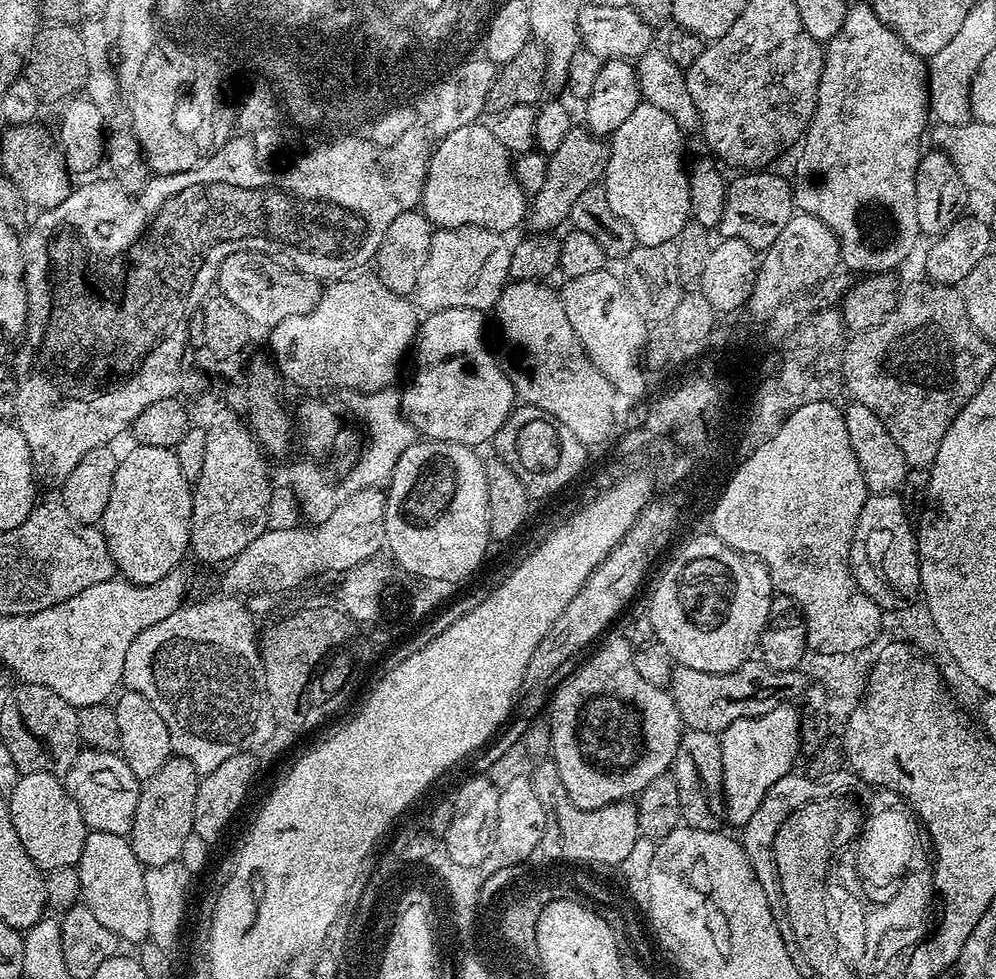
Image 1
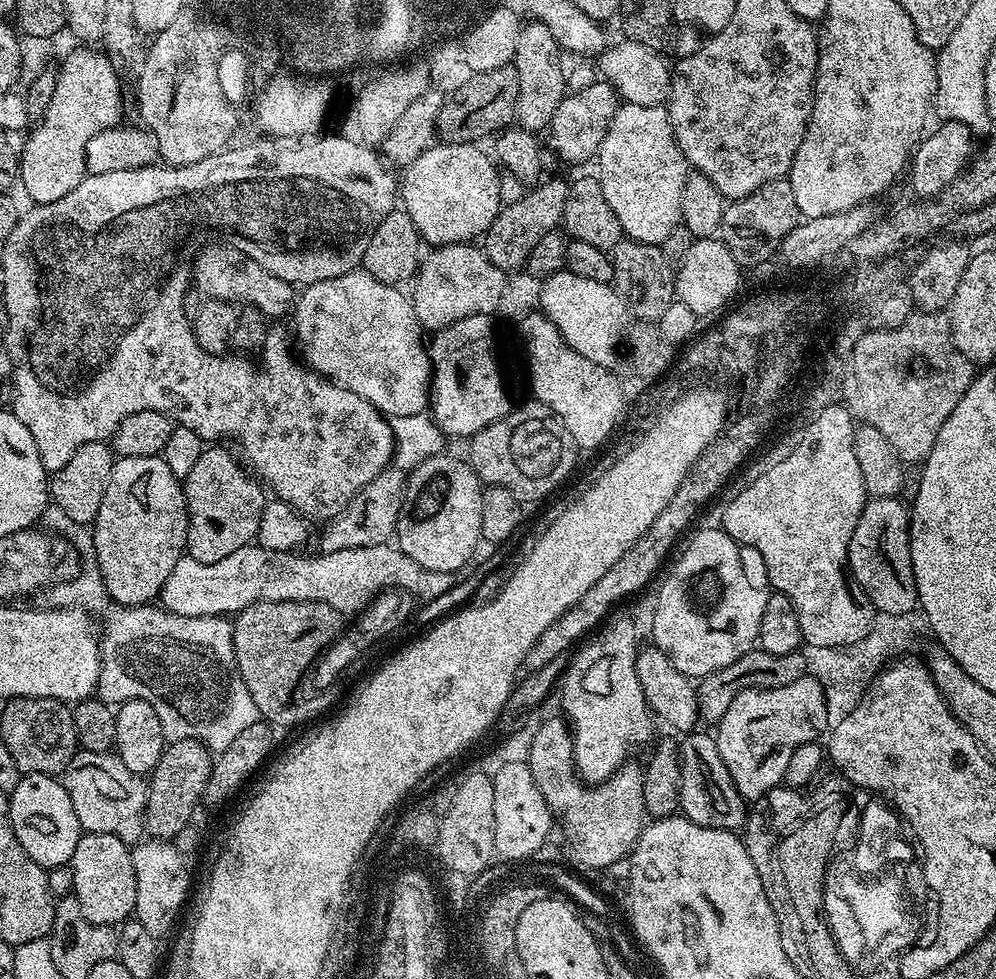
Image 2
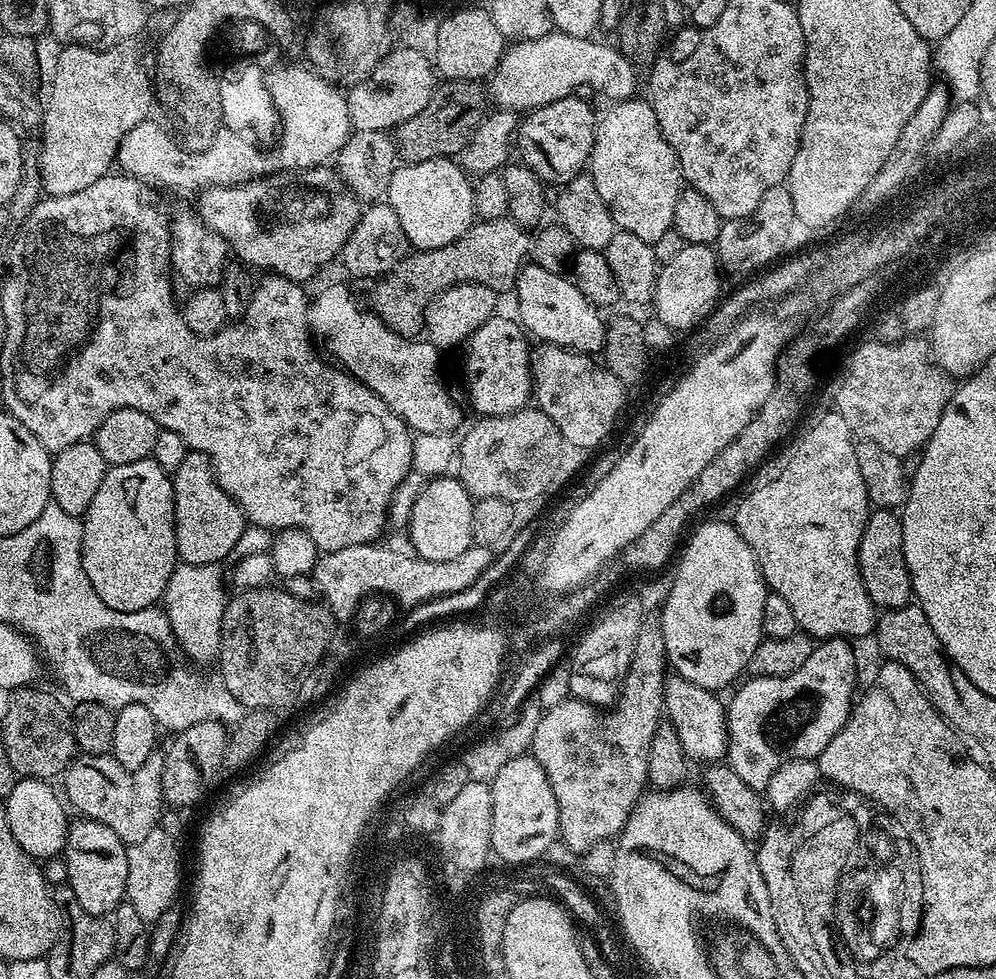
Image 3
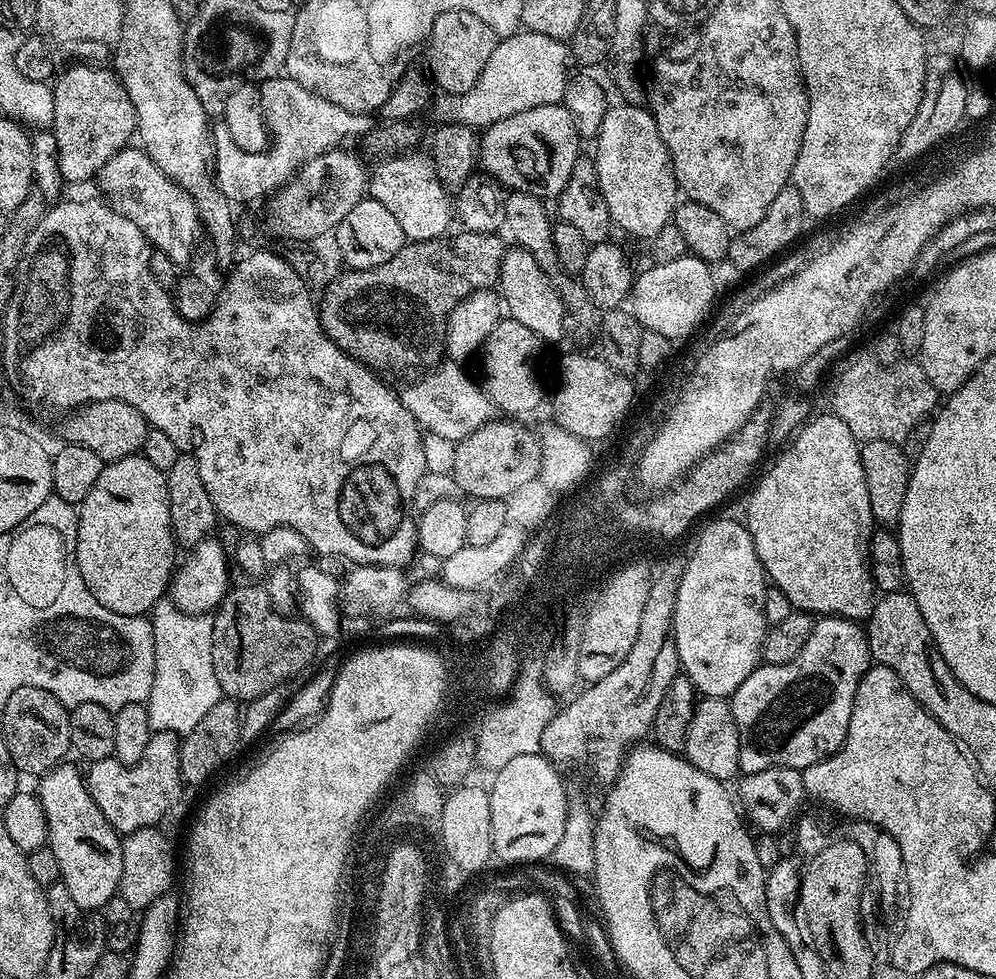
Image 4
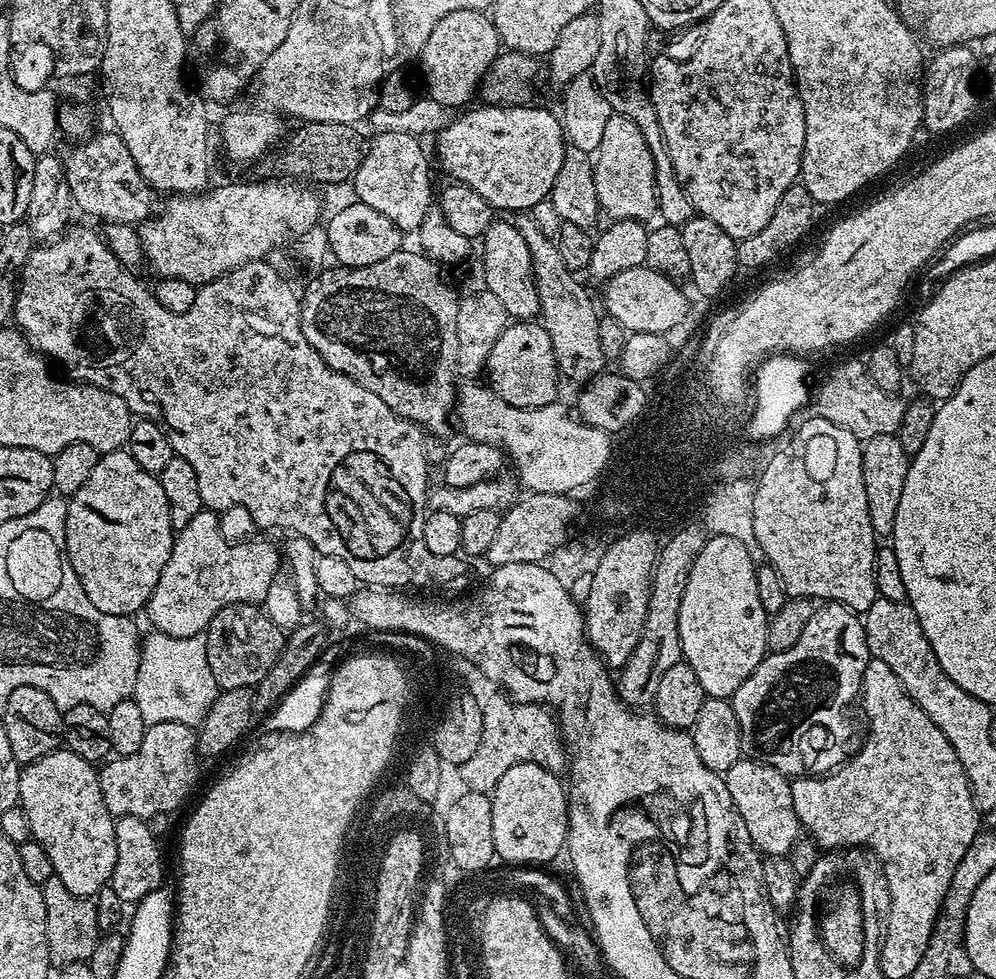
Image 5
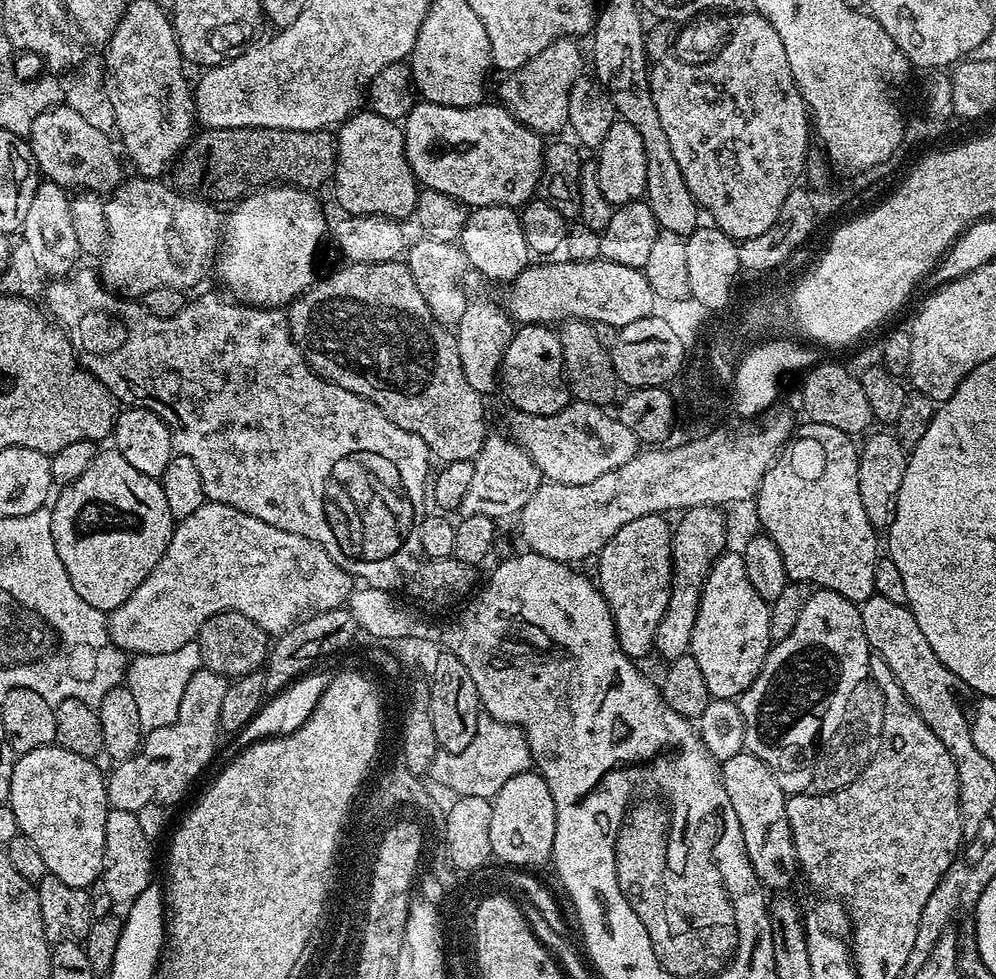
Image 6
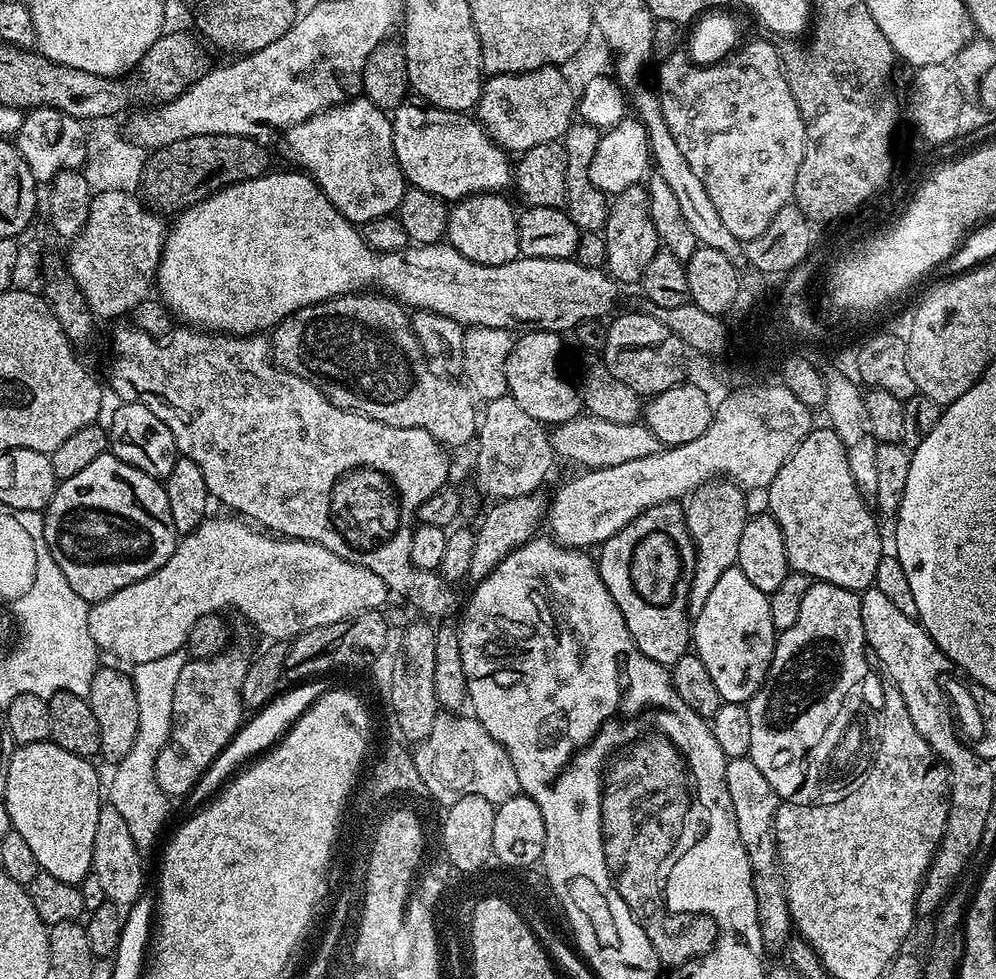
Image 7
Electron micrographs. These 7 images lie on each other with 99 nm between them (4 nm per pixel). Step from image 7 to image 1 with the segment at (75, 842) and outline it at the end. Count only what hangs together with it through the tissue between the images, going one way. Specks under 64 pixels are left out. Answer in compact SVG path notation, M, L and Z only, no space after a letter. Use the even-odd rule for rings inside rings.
M89 831L82 846L78 869L81 876L80 899L96 915L98 922L102 922L102 926L106 926L106 930L110 930L121 941L129 940L133 946L147 941L150 930L150 902L146 900L145 867L138 862L134 854L131 839L118 834Z

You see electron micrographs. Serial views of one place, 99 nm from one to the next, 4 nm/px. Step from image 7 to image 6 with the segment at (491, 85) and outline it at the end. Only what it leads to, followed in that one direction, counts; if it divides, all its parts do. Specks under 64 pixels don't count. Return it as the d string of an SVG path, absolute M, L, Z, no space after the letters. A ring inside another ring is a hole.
M565 38L556 40L550 46L546 46L546 50L542 50L542 54L534 54L534 58L530 58L530 62L526 62L520 68L507 73L503 77L504 81L500 84L499 103L504 105L511 116L518 122L522 122L530 130L540 133L541 137L552 138L557 134L555 132L565 131L569 127L567 111L570 105L570 92L577 79L582 76L580 67L586 64L586 60L580 57L580 48L575 39Z

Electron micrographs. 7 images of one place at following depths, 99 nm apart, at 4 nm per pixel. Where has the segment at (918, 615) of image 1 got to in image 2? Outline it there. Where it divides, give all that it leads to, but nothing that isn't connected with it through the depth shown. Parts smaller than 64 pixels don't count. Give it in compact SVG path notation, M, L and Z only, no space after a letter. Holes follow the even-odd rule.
M879 612L873 617L870 634L850 646L807 644L802 649L803 658L808 667L807 675L815 677L824 687L824 699L827 702L829 725L838 725L849 716L864 699L869 685L875 680L885 664L899 657L912 640L914 624L907 615L886 614Z

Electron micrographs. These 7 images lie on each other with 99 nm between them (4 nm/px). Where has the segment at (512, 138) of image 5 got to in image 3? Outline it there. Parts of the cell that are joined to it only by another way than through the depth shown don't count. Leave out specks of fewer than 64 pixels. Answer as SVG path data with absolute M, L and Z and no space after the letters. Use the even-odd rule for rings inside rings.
M573 94L558 102L550 102L541 108L533 108L519 121L519 129L514 139L515 147L520 147L519 159L530 170L534 170L536 177L543 180L545 185L563 186L568 184L575 176L581 175L589 163L598 116L597 113L592 113L592 108L586 101L579 100L579 98L579 95Z

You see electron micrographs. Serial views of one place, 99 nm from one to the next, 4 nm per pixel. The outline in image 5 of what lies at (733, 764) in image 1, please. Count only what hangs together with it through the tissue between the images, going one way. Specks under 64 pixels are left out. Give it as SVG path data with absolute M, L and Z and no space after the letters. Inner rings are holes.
M835 602L821 603L816 609L814 618L810 618L810 623L806 626L806 630L802 630L802 638L798 638L798 642L794 642L794 646L790 646L790 650L768 652L760 665L750 674L750 678L746 678L746 682L742 682L742 686L738 686L738 690L730 697L734 706L734 714L738 714L738 726L742 730L742 738L745 745L750 749L751 755L763 760L765 764L774 765L778 771L785 774L807 773L809 771L808 764L814 763L815 760L817 768L815 768L815 771L817 773L827 774L839 768L846 759L844 747L848 744L848 707L854 704L854 701L860 695L860 683L864 677L864 671L869 659L870 653L866 642L866 634L864 633L863 619L845 604Z

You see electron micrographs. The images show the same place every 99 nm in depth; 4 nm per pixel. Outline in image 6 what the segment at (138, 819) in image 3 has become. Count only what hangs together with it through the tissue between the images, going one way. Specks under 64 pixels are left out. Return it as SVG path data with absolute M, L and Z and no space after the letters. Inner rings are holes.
M201 667L200 671L190 678L190 682L186 682L186 694L182 694L182 706L174 723L165 728L151 729L143 737L134 763L131 766L116 766L112 773L107 773L108 803L111 807L137 813L142 810L142 806L153 802L173 806L172 804L178 803L187 794L188 787L203 774L204 767L211 762L212 755L216 752L216 739L222 736L222 702L226 699L228 686L229 681L225 677L214 674L206 667Z

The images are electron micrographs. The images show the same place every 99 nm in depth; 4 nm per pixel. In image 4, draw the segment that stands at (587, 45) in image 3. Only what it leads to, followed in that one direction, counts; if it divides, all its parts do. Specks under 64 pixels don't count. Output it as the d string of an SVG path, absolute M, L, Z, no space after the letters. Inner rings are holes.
M521 30L512 36L497 39L494 54L486 58L486 66L482 66L482 74L478 74L478 82L470 86L460 96L440 94L431 101L430 112L444 124L461 124L475 130L489 128L494 122L502 122L502 118L510 118L510 114L522 114L522 110L530 110L534 106L550 106L559 104L564 98L564 87L570 75L570 48L563 40L555 40L546 34L538 34Z

